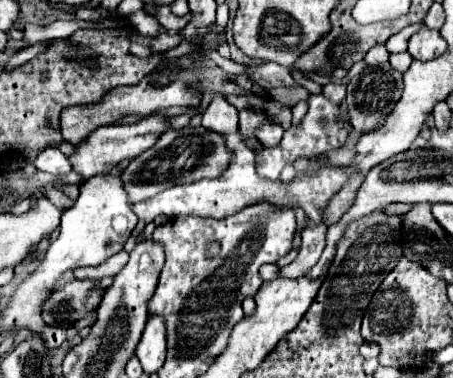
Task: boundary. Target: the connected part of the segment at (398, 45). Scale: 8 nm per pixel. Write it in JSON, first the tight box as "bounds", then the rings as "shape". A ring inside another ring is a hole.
{"bounds":[385,23,423,53],"shape":[[[423,23],[410,25],[397,34],[391,36],[385,46],[390,53],[401,53],[407,51],[408,41],[412,34],[418,31]]]}

